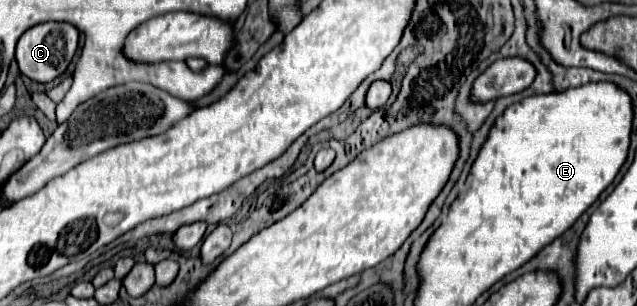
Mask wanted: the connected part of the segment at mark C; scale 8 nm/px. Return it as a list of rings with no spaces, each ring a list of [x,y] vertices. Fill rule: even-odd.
[[[42,23],[30,27],[16,45],[16,61],[20,71],[34,81],[52,81],[62,75],[78,47],[78,29],[70,23]]]

